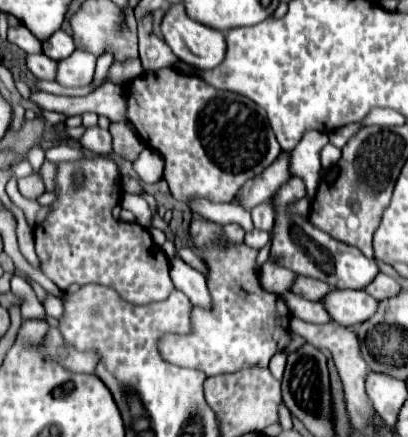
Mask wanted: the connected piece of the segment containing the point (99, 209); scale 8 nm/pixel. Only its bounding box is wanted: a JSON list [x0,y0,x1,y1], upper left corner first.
[35,156,175,304]

